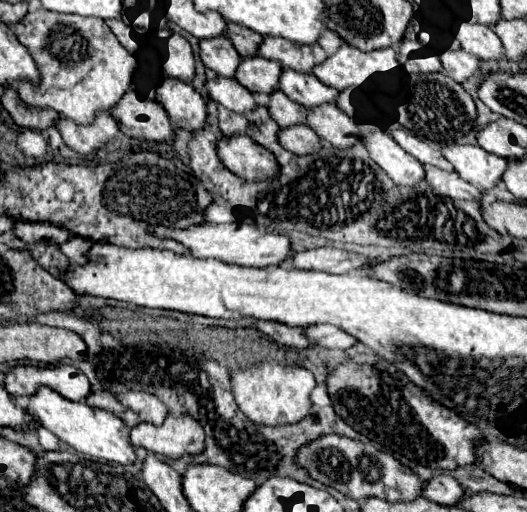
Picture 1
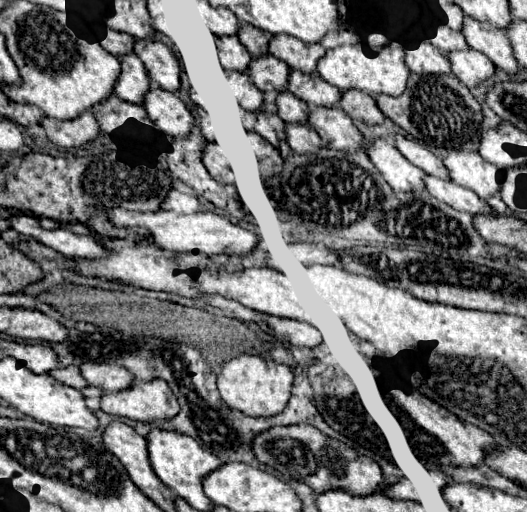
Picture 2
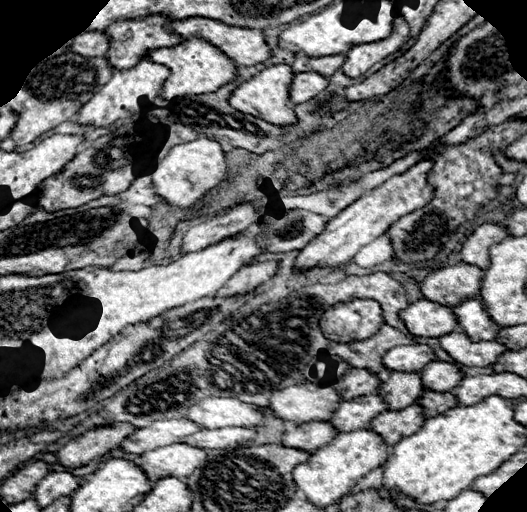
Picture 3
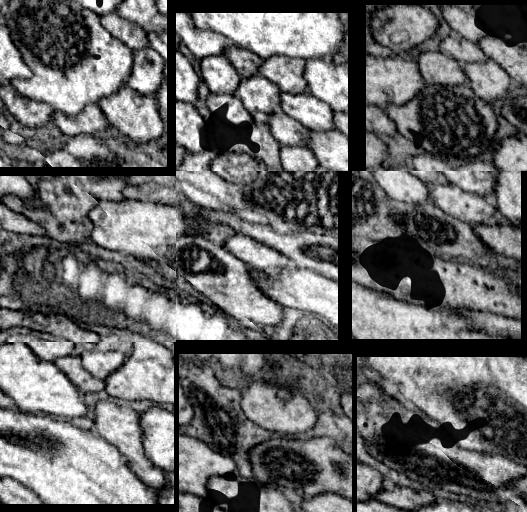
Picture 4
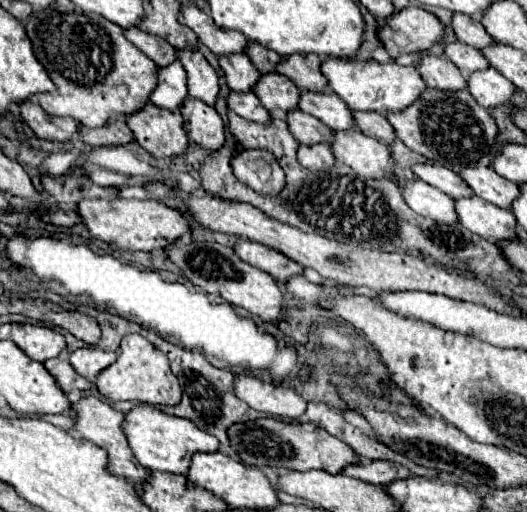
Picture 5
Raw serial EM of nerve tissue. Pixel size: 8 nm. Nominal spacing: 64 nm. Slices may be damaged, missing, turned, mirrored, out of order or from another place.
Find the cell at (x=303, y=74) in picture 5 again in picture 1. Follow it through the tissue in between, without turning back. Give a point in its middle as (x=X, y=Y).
(x=300, y=59)

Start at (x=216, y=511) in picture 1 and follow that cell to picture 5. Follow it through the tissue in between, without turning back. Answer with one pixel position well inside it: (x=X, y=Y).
(x=165, y=444)

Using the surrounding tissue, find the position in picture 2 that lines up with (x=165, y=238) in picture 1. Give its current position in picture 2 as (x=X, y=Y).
(x=142, y=225)

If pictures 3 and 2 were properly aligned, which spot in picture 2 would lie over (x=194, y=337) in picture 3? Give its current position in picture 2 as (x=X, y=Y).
(x=368, y=245)

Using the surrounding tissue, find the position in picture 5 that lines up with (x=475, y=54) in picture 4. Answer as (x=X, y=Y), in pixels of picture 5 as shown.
(x=469, y=55)

